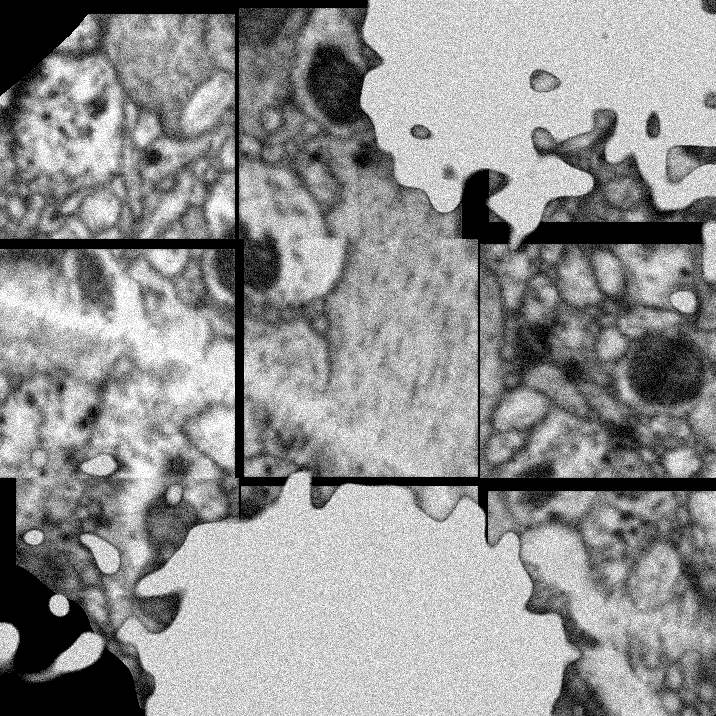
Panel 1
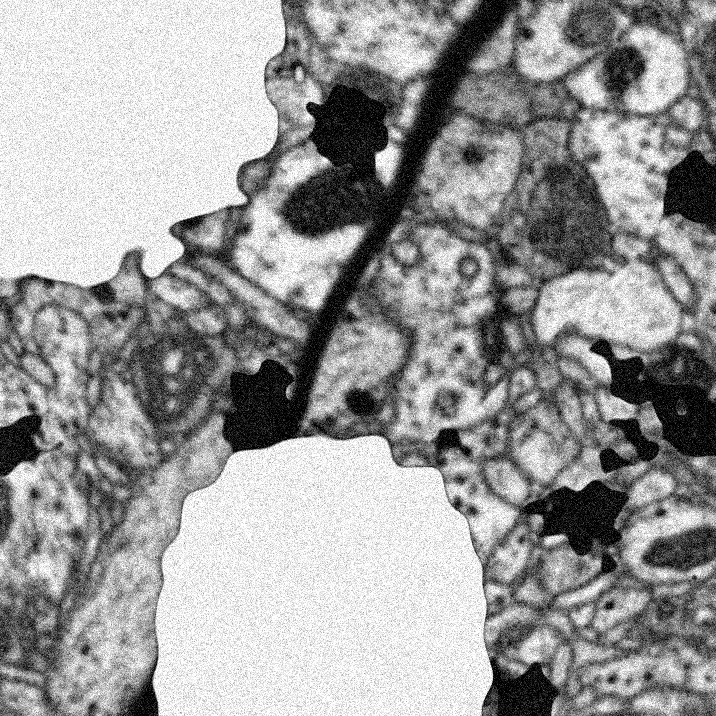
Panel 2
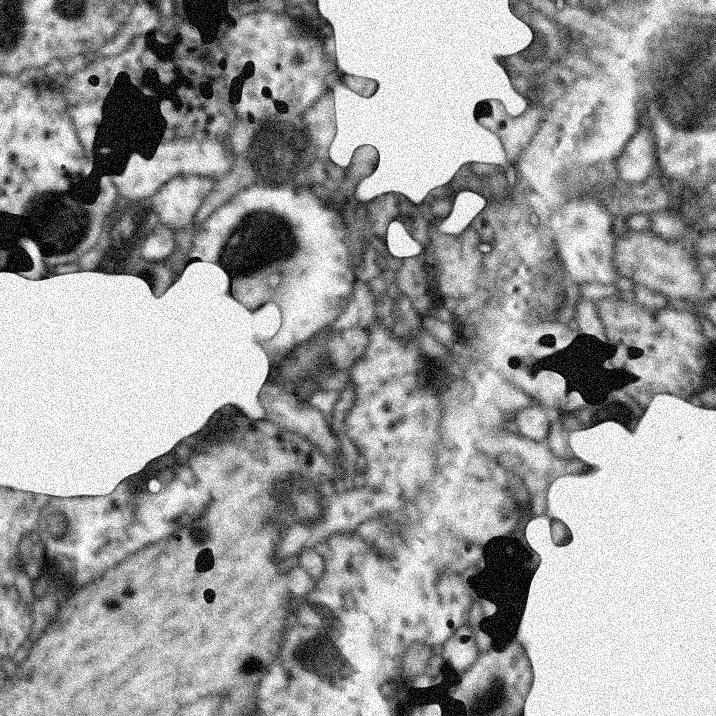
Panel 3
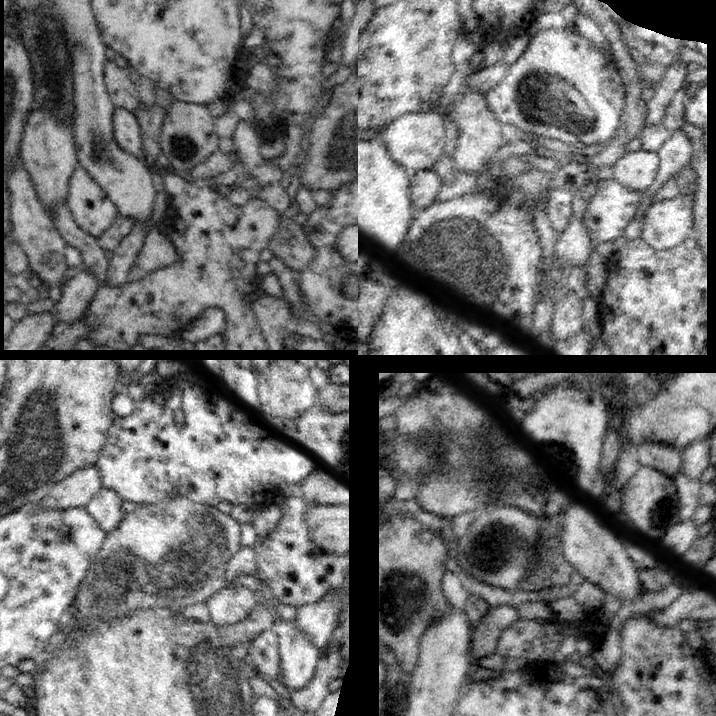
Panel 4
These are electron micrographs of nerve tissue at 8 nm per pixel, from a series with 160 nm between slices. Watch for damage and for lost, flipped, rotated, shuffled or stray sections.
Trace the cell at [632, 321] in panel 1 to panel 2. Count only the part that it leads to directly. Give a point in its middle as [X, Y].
[508, 482]

